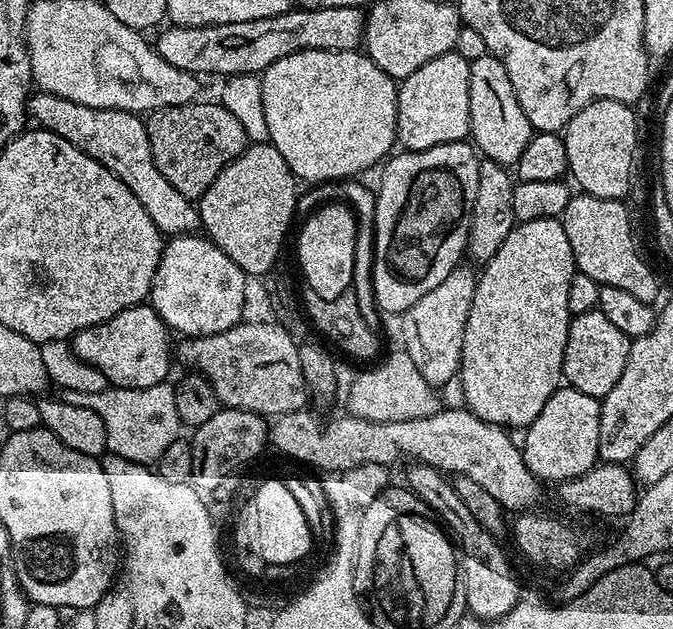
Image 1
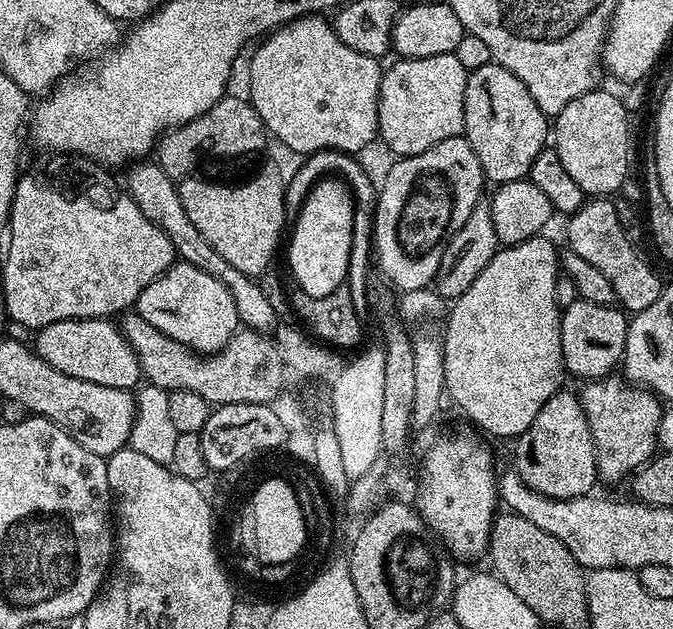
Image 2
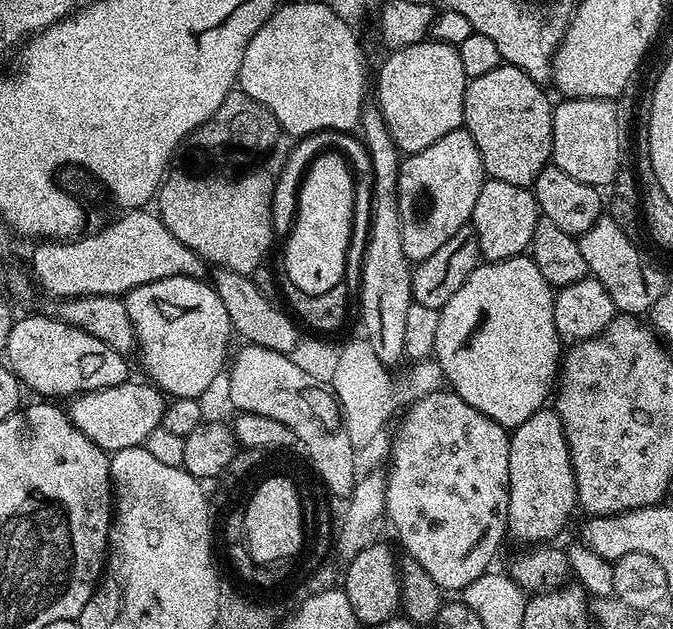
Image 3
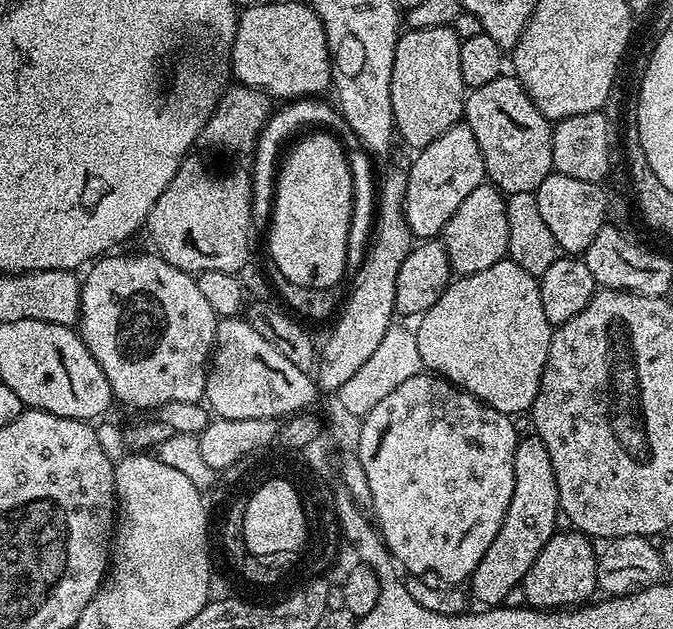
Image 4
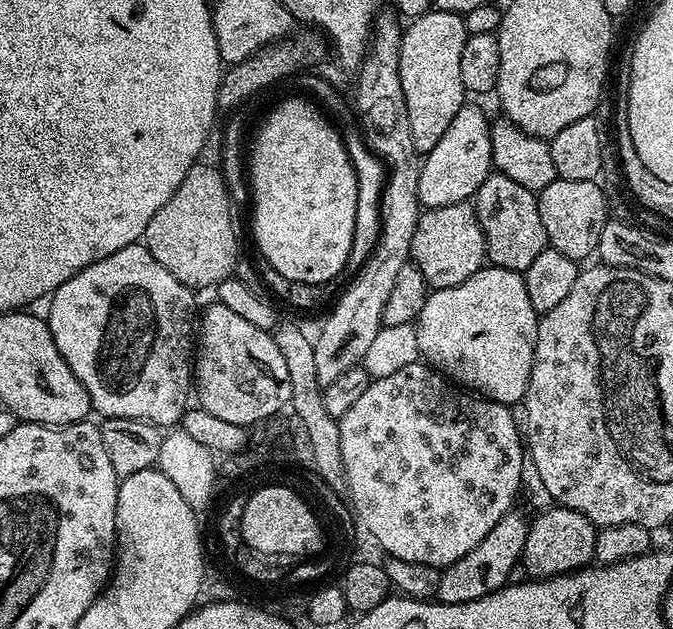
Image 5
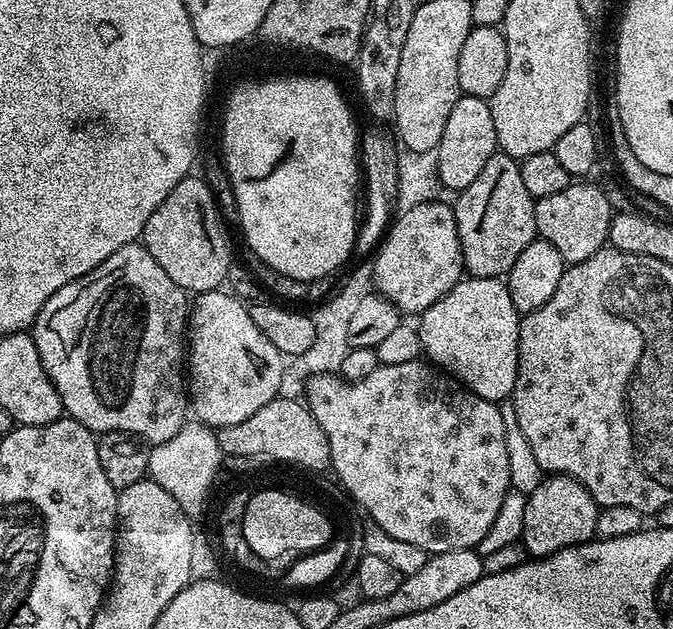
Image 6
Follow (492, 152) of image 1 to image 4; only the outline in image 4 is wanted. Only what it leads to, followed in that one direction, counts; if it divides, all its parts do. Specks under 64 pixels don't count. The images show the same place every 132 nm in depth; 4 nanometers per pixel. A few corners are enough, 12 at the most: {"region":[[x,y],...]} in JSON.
{"region":[[515,75],[464,97],[485,177],[535,193],[553,125]]}

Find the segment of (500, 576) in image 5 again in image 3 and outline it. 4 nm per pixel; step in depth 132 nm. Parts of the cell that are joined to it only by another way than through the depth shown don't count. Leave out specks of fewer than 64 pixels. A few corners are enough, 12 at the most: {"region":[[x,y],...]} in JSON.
{"region":[[558,414],[511,429],[508,530],[544,546],[577,511]]}

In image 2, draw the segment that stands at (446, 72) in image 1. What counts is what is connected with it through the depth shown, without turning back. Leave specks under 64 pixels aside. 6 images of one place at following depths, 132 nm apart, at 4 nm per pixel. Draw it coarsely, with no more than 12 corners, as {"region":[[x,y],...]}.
{"region":[[454,54],[383,69],[378,136],[417,156],[464,130]]}

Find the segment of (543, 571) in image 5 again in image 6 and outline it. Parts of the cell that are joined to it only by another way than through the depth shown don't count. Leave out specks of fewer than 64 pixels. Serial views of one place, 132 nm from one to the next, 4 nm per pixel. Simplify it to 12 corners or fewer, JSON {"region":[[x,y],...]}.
{"region":[[573,476],[527,493],[520,540],[549,556],[596,536],[600,508]]}

